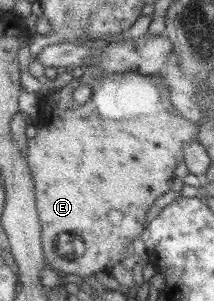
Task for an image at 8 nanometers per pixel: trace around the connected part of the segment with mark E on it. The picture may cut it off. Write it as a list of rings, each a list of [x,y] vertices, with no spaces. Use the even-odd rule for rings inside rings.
[[[90,65],[83,69],[81,76],[73,77],[67,85],[57,89],[54,93],[41,96],[38,110],[37,121],[33,124],[36,128],[36,133],[31,140],[26,141],[24,157],[26,158],[29,172],[31,172],[31,178],[33,180],[35,208],[40,224],[40,242],[45,263],[47,267],[51,270],[55,270],[57,273],[62,273],[63,275],[69,274],[82,278],[90,277],[97,272],[111,270],[114,264],[119,263],[123,258],[128,256],[126,254],[126,248],[132,245],[133,239],[136,236],[141,236],[146,225],[145,220],[147,220],[147,214],[149,214],[151,206],[155,206],[156,198],[169,190],[169,181],[174,178],[173,169],[183,158],[182,146],[196,140],[198,125],[189,122],[187,118],[183,118],[183,116],[177,112],[177,108],[171,104],[169,90],[167,90],[165,84],[163,84],[163,76],[159,76],[159,74],[143,75],[137,72],[117,72],[117,74],[113,72],[113,74],[105,74],[105,72],[101,71],[97,66]],[[79,84],[87,84],[87,86],[91,88],[91,96],[81,105],[75,103],[71,97],[73,90],[75,90]],[[109,210],[119,210],[122,214],[121,221],[118,223],[109,221],[107,217]],[[59,232],[76,233],[80,236],[85,244],[85,253],[81,258],[67,260],[66,258],[57,256],[54,243],[56,242]]]

